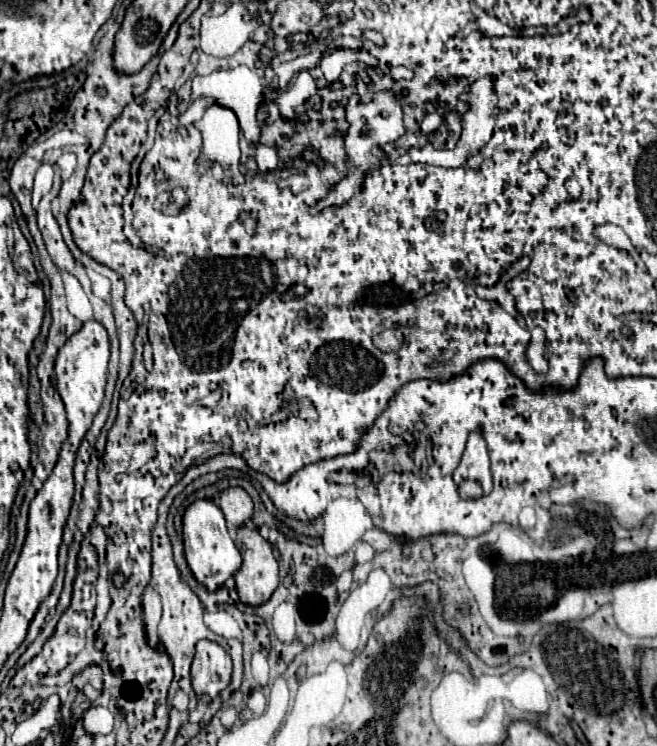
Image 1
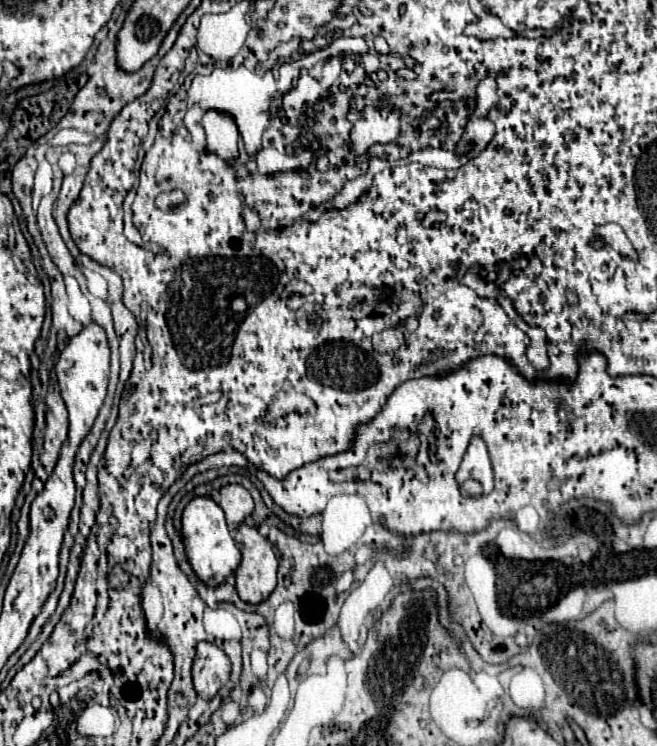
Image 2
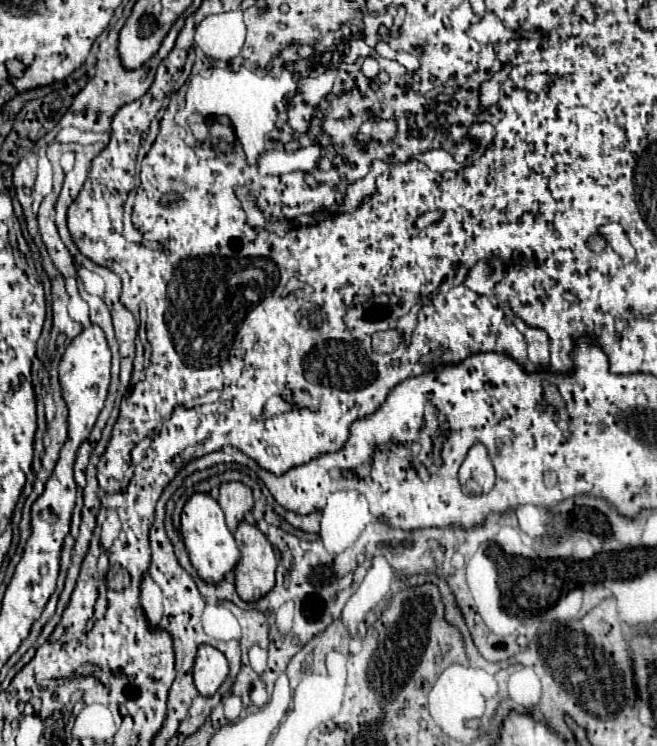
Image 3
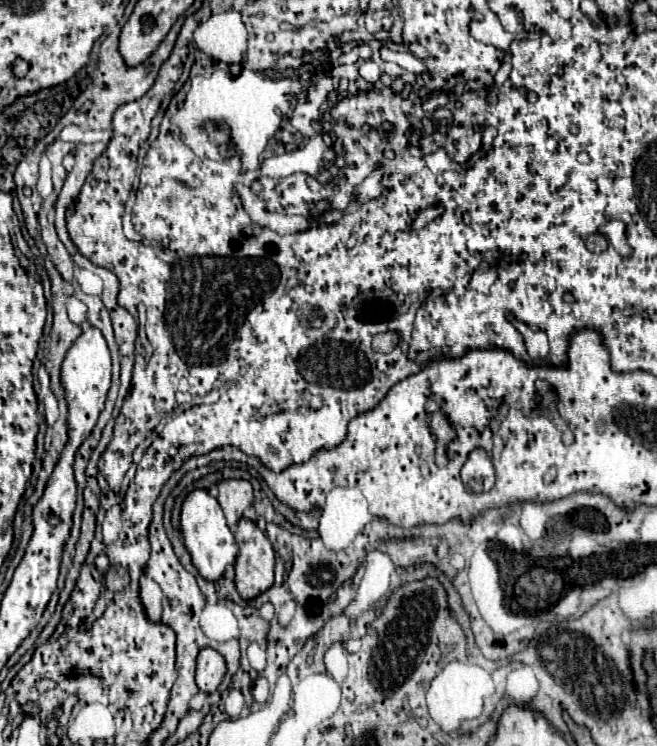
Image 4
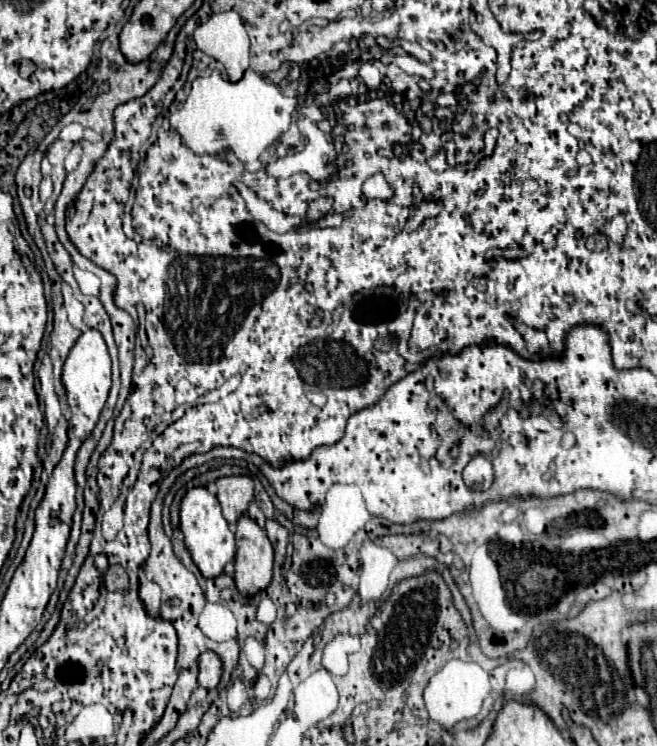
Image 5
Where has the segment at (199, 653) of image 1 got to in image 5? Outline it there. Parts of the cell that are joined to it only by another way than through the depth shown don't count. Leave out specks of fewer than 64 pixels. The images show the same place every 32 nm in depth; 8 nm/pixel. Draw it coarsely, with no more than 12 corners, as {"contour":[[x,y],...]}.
{"contour":[[214,652],[200,656],[198,684],[216,688],[222,668]]}

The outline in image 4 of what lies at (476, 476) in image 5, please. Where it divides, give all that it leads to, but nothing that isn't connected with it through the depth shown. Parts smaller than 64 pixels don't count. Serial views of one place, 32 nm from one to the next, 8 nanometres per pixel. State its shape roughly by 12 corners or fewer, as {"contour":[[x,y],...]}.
{"contour":[[484,450],[470,452],[460,476],[468,490],[489,491],[494,468]]}

